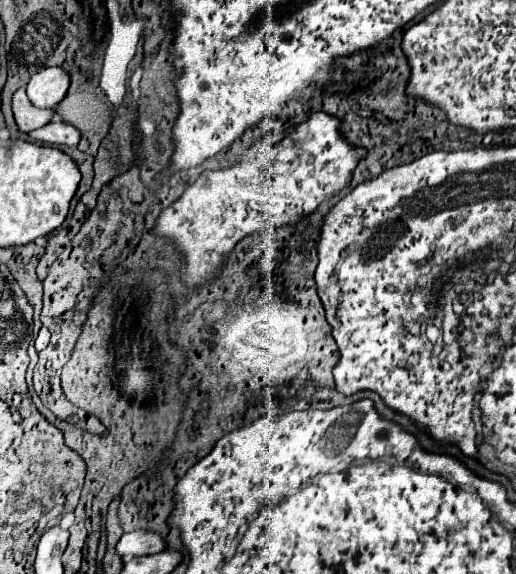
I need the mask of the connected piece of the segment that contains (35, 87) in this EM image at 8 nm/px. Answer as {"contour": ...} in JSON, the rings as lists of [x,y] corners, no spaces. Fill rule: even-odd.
{"contour":[[[61,66],[39,70],[27,84],[27,96],[37,108],[55,108],[69,90],[69,74]]]}

